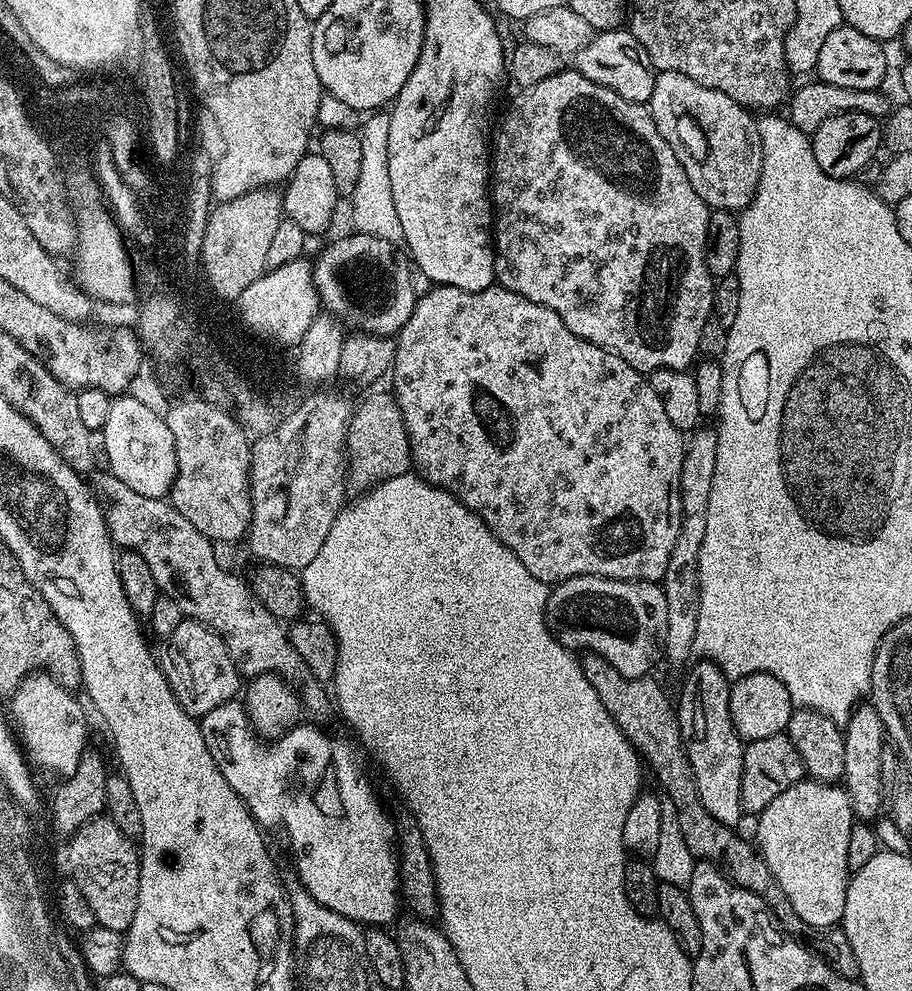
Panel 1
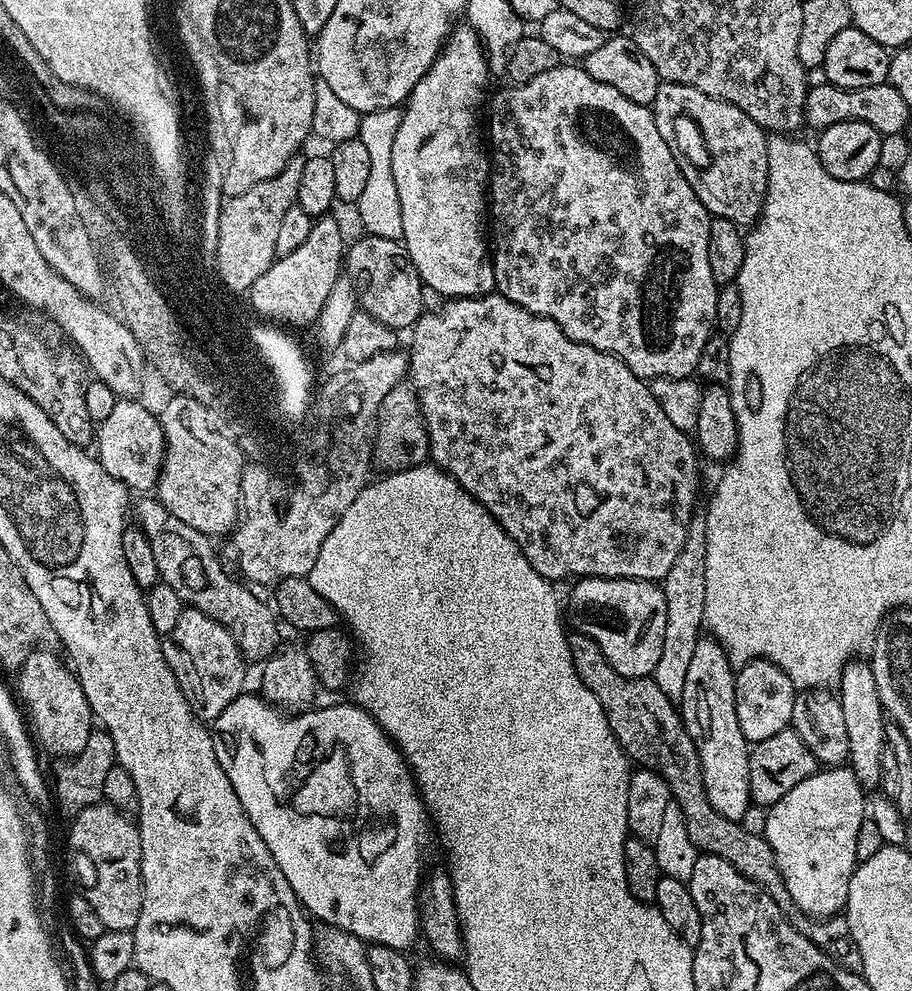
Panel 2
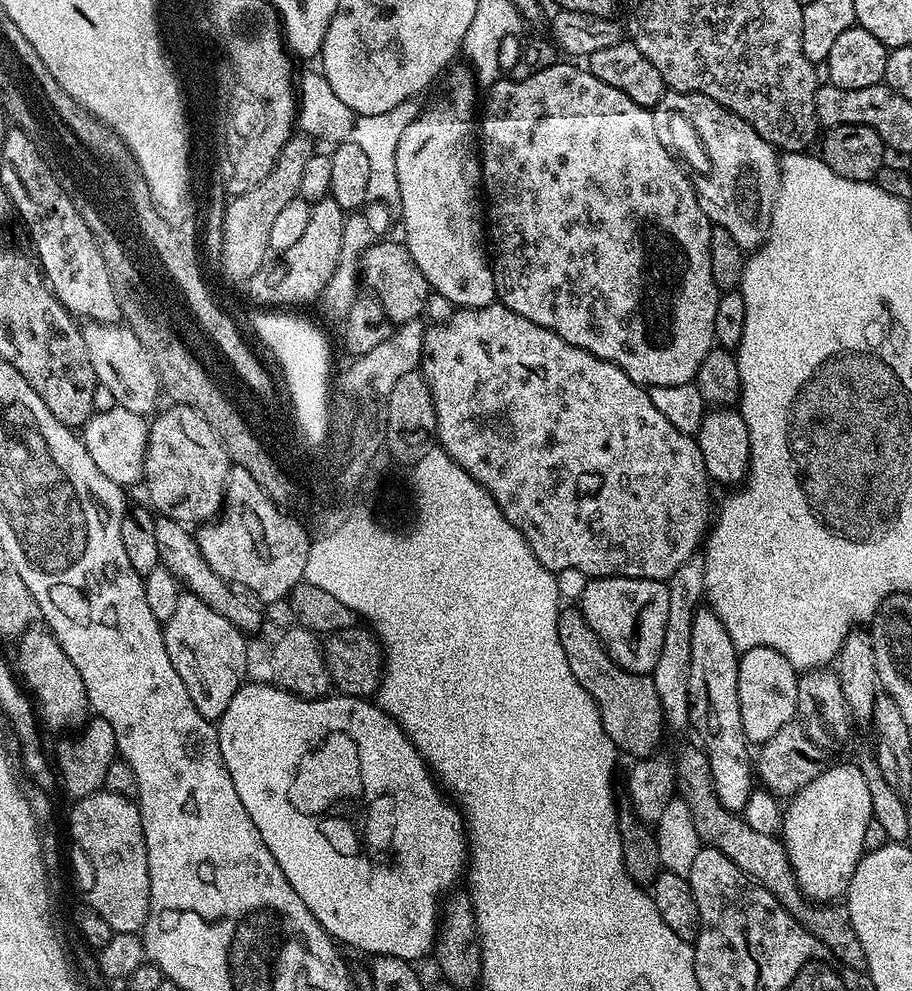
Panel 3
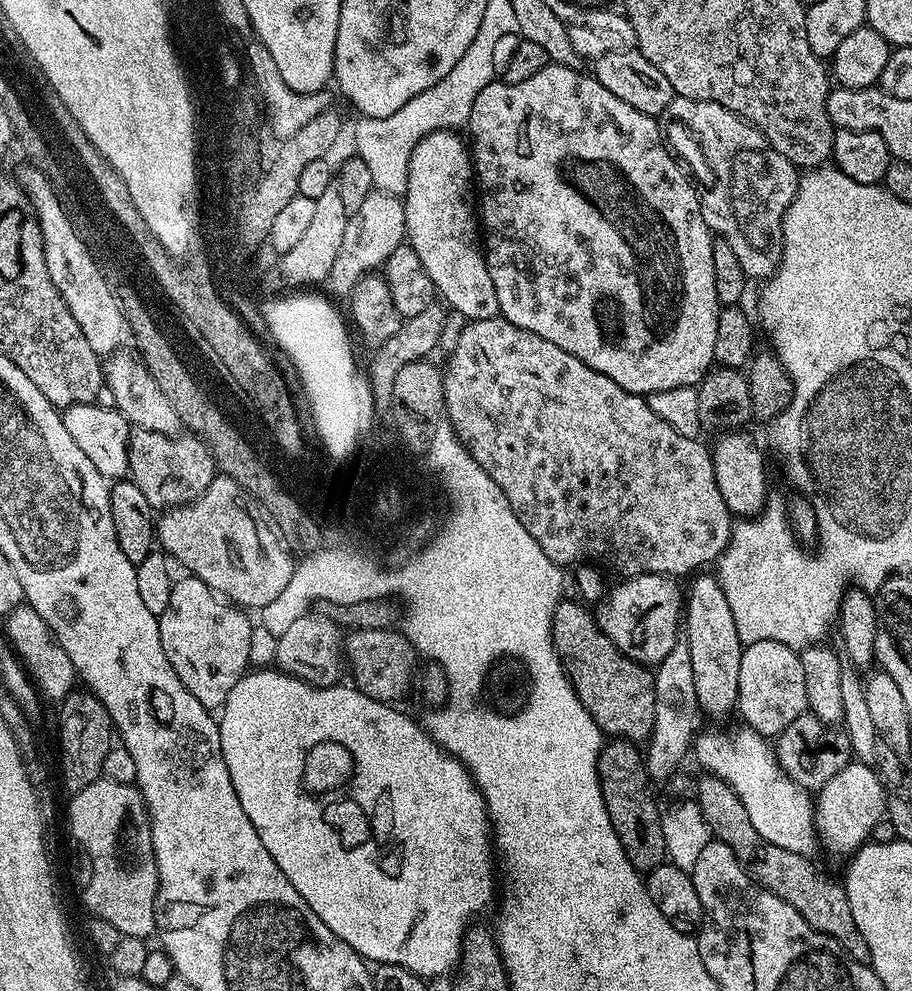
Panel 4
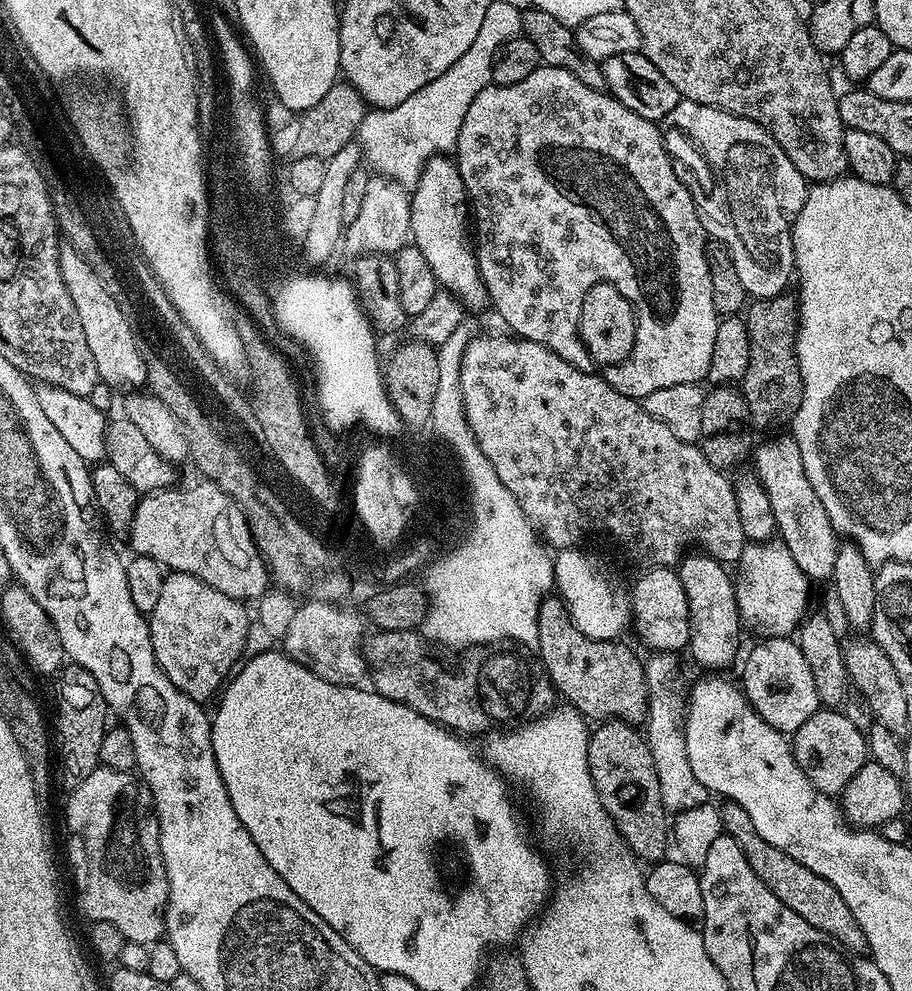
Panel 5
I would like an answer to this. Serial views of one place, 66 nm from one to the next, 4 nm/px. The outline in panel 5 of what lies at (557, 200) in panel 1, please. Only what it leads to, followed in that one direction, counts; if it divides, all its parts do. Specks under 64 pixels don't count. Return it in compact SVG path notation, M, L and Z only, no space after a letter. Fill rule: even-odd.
M541 66L534 70L534 74L530 74L530 78L522 78L522 82L510 86L491 83L476 95L474 102L470 102L470 110L466 110L466 118L462 118L460 123L460 133L454 145L454 159L460 167L468 191L475 227L476 224L480 227L480 236L478 232L474 249L481 278L488 288L491 307L496 307L496 312L504 319L504 324L508 327L505 329L509 333L515 334L519 339L538 342L554 350L554 354L558 354L558 358L566 358L570 366L583 372L595 372L607 384L614 386L614 390L633 398L654 394L654 390L662 390L666 386L700 384L707 381L710 358L714 354L714 334L720 325L714 306L714 290L710 286L709 245L704 244L706 233L696 209L693 189L680 181L681 173L668 155L661 129L653 121L634 114L634 110L622 106L622 102L618 102L607 91L591 88L586 82L578 82L578 78L570 74L570 70ZM600 286L612 288L622 300L626 300L628 310L636 310L636 318L642 320L640 338L632 360L624 366L608 368L603 374L594 362L588 362L588 356L576 340L582 294L590 296L590 292Z

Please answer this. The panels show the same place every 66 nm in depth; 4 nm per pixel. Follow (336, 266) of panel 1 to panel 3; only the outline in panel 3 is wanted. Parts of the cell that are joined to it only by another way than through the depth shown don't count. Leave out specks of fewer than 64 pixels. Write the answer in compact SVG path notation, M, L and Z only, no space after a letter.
M381 239L369 246L360 256L359 279L369 293L375 296L377 302L386 310L386 314L392 319L393 325L399 326L411 320L421 319L424 307L428 304L430 287L423 277L422 271L415 265L410 250L402 242Z

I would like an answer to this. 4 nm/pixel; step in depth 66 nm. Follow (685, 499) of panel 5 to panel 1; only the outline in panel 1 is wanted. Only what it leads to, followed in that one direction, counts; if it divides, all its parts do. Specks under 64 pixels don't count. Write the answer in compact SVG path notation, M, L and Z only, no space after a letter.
M437 284L437 285L435 285L435 286L432 286L432 287L429 287L429 288L430 288L430 290L429 290L429 292L428 292L428 293L426 293L426 294L425 294L425 296L424 296L424 293L423 293L423 295L421 295L421 296L420 296L420 297L419 297L419 299L417 299L417 302L416 302L416 305L415 305L415 306L414 306L414 312L413 312L413 313L412 313L412 314L410 314L410 318L406 318L406 326L402 326L402 330L401 330L401 331L400 331L400 332L399 332L399 334L398 334L398 335L397 335L397 336L396 336L396 337L395 337L395 342L396 342L396 357L395 357L395 358L394 358L394 362L393 362L393 363L392 363L392 367L391 367L391 369L390 369L390 388L391 388L391 391L392 391L392 392L393 392L393 393L394 393L394 395L395 395L395 397L396 397L396 405L397 405L397 406L399 406L399 407L400 407L400 413L401 413L401 414L402 414L402 418L403 418L403 419L404 419L404 428L405 428L405 429L406 429L406 431L408 431L408 441L409 441L409 442L410 442L410 446L411 446L411 447L412 447L412 468L413 468L413 469L415 469L415 471L416 471L416 472L417 472L417 473L418 473L418 475L419 475L419 477L420 477L420 479L421 479L421 480L425 480L425 481L426 481L426 483L428 483L428 484L433 484L433 485L434 485L434 486L438 486L438 487L439 487L439 488L445 488L445 489L446 489L446 490L447 490L447 492L449 492L449 493L450 493L450 494L451 494L451 495L452 495L452 496L457 496L457 497L458 497L458 498L459 498L459 500L460 500L460 501L461 501L461 502L462 502L462 503L463 503L463 504L464 504L464 505L466 505L466 507L468 507L468 509L470 509L470 510L471 510L471 512L473 512L473 513L474 513L474 514L478 514L478 518L482 518L482 522L486 522L486 526L487 526L487 527L488 527L488 529L489 529L489 530L490 530L490 531L491 531L491 532L493 532L493 534L495 534L495 536L497 536L497 537L498 537L498 538L499 538L499 539L500 539L500 540L501 540L501 542L502 542L502 543L503 543L503 544L504 544L504 545L506 545L506 547L507 547L507 548L509 548L509 549L510 549L510 551L512 551L512 552L513 552L513 554L514 554L514 555L515 555L515 556L516 556L516 557L517 557L517 558L518 558L518 562L522 562L522 566L526 566L526 570L530 570L530 574L534 574L534 578L538 578L538 579L539 579L539 580L540 580L540 581L541 581L541 582L542 582L542 583L543 583L543 584L547 584L547 585L549 585L549 586L555 586L555 585L557 585L557 584L559 584L559 583L560 583L560 581L561 581L561 580L569 580L569 579L570 579L570 578L574 578L574 577L575 577L575 576L601 576L601 577L602 577L602 578L610 578L610 579L611 579L611 580L650 580L650 581L653 581L653 582L660 582L660 581L663 581L663 579L664 579L664 575L665 575L665 574L666 574L666 562L670 562L670 550L674 550L674 542L675 542L675 541L676 541L676 539L678 539L678 530L679 530L679 529L680 529L680 527L681 527L681 526L682 526L682 498L681 498L681 497L680 497L680 483L681 483L681 482L682 482L682 458L683 458L683 457L684 457L684 445L685 445L685 443L686 443L686 440L685 440L685 437L684 437L684 436L683 436L683 435L682 435L682 433L681 433L681 432L679 432L679 431L678 431L678 429L677 429L677 428L676 428L676 427L675 427L675 426L674 426L674 422L670 422L670 418L666 418L666 410L662 410L662 402L661 402L661 401L660 401L660 399L659 399L659 398L658 398L658 394L654 394L654 386L653 386L653 385L652 385L652 381L651 381L651 379L649 379L649 377L648 377L648 376L647 376L647 375L645 375L645 373L642 373L642 372L639 372L639 371L638 371L638 370L637 370L637 369L636 369L636 368L635 368L635 367L634 367L634 366L630 366L630 365L629 365L629 364L628 364L628 363L626 363L626 362L625 362L625 361L624 361L624 360L623 360L623 359L622 359L622 358L618 358L618 354L614 354L614 353L613 353L613 352L611 352L611 351L610 351L610 350L606 350L606 349L605 349L605 348L603 348L603 347L602 347L602 346L594 346L594 342L586 342L586 341L585 341L585 340L583 340L583 339L582 339L582 338L578 338L578 334L574 334L574 333L573 333L573 332L571 332L571 331L570 331L570 330L566 330L566 322L562 322L562 318L558 318L558 314L554 314L554 310L550 310L550 309L549 309L549 308L547 308L547 307L546 307L546 306L538 306L538 302L530 302L530 298L522 298L522 294L518 294L518 293L517 293L517 292L511 292L511 291L510 291L510 290L506 290L506 289L505 289L505 288L501 288L501 287L499 287L499 286L491 286L491 287L488 287L488 288L486 288L486 289L482 289L482 290L478 290L478 291L477 291L477 292L471 292L471 291L470 291L470 290L464 290L464 289L458 289L458 288L455 288L455 287L454 287L454 286L450 286L450 285L442 285L442 284Z

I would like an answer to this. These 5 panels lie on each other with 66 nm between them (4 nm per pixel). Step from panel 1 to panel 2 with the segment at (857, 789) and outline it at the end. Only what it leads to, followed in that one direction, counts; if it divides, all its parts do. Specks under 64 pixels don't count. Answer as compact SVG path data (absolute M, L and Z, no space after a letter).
M849 659L845 664L838 681L838 699L842 706L842 715L846 721L846 734L850 734L850 754L847 763L858 782L865 786L879 785L882 770L882 750L884 743L884 726L886 713L878 698L878 690L874 686L874 674L871 663L867 659Z

